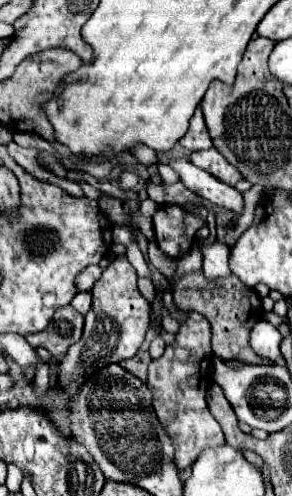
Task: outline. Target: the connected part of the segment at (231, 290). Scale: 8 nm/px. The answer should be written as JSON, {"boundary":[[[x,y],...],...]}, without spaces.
{"boundary":[[[202,271],[188,273],[178,281],[172,295],[174,295],[176,307],[180,307],[184,311],[198,311],[210,321],[214,355],[218,355],[224,361],[236,359],[240,363],[252,363],[252,365],[270,365],[272,363],[268,359],[258,357],[254,353],[254,349],[250,347],[250,323],[254,323],[254,319],[262,319],[262,309],[260,309],[262,301],[256,295],[256,291],[246,287],[244,283],[240,283],[240,279],[236,275],[230,275],[230,279],[226,277],[224,281],[218,281],[218,283],[208,283],[208,281],[204,281]]]}

